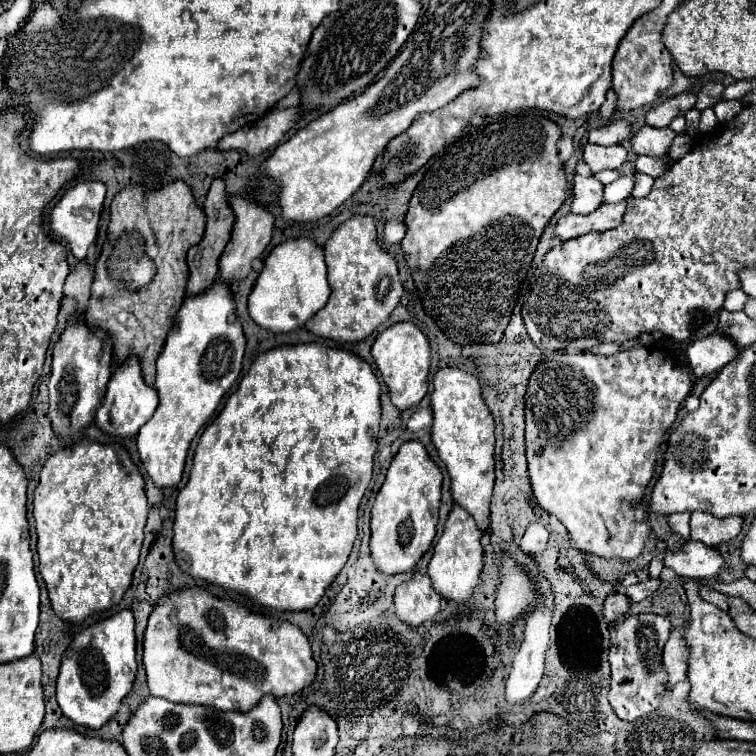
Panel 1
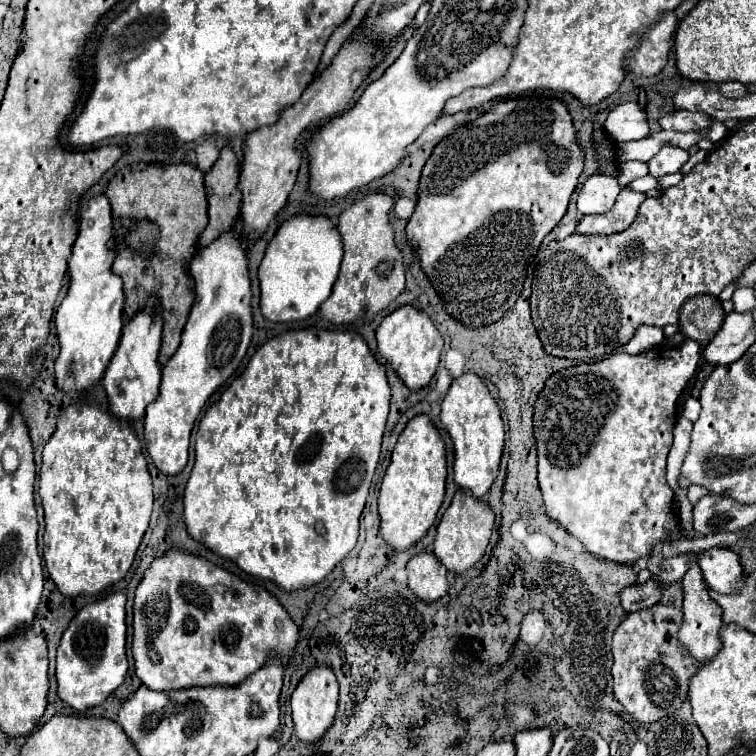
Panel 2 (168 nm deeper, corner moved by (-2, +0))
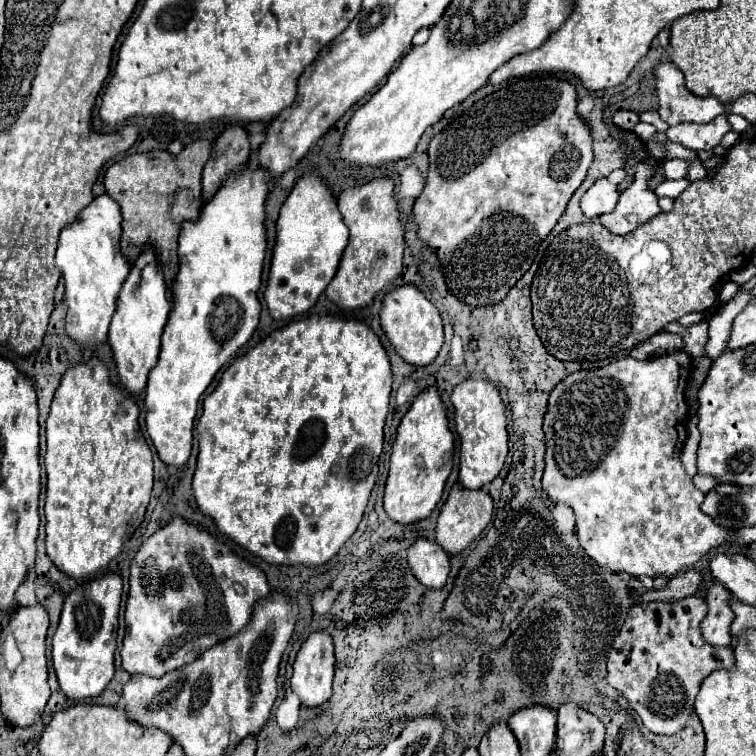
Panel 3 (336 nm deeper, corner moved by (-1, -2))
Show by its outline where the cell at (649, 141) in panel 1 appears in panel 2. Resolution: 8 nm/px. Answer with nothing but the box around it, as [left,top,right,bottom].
[649,144,689,176]

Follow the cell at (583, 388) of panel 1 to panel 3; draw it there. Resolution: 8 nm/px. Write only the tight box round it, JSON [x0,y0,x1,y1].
[542,350,734,576]

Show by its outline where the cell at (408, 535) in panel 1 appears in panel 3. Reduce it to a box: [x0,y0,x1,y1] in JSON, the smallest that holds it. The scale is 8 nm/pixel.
[384,386,454,524]

